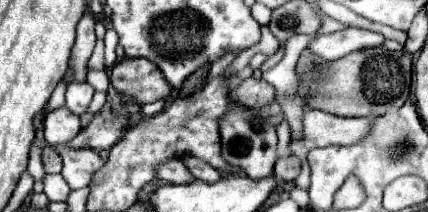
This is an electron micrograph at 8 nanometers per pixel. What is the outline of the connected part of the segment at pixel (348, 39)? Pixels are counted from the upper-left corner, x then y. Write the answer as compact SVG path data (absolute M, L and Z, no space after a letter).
M344 28L340 32L314 36L310 40L308 48L322 60L332 62L332 60L346 56L348 52L354 52L354 50L382 46L382 42L384 42L384 36L380 36L376 32L362 30L362 28Z

